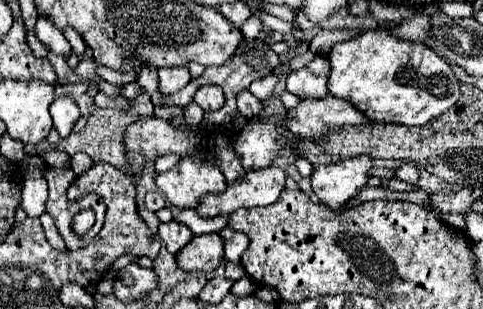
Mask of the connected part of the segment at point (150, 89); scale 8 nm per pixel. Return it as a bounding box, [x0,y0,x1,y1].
[136,65,158,96]

